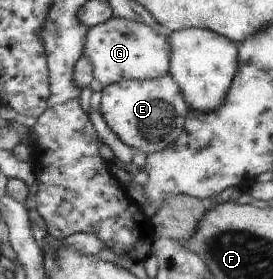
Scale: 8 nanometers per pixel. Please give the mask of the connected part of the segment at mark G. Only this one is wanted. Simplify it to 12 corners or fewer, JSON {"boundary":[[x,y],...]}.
{"boundary":[[109,18],[83,54],[102,86],[168,73],[168,31]]}

